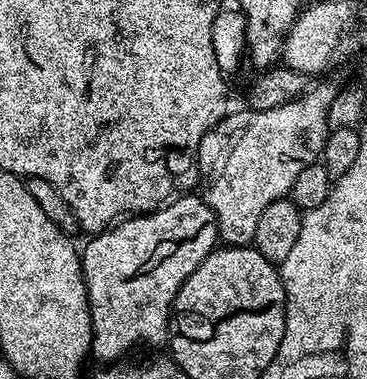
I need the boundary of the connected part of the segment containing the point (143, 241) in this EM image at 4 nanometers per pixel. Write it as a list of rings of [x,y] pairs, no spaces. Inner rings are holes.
[[[194,195],[179,196],[177,199],[171,200],[169,203],[155,209],[152,213],[127,216],[125,219],[119,220],[113,227],[105,229],[103,233],[93,234],[89,238],[90,242],[84,247],[81,246],[82,274],[84,275],[84,283],[86,284],[88,299],[90,300],[90,318],[92,319],[92,335],[94,336],[92,353],[95,358],[98,356],[102,363],[121,362],[123,360],[122,356],[129,349],[136,348],[137,345],[158,345],[161,341],[163,344],[167,340],[174,300],[180,291],[180,287],[186,282],[188,275],[192,275],[192,271],[196,271],[196,267],[200,267],[202,260],[219,244],[218,224],[216,223],[216,215],[212,211],[212,207],[208,207],[208,203],[201,196],[190,196]]]

